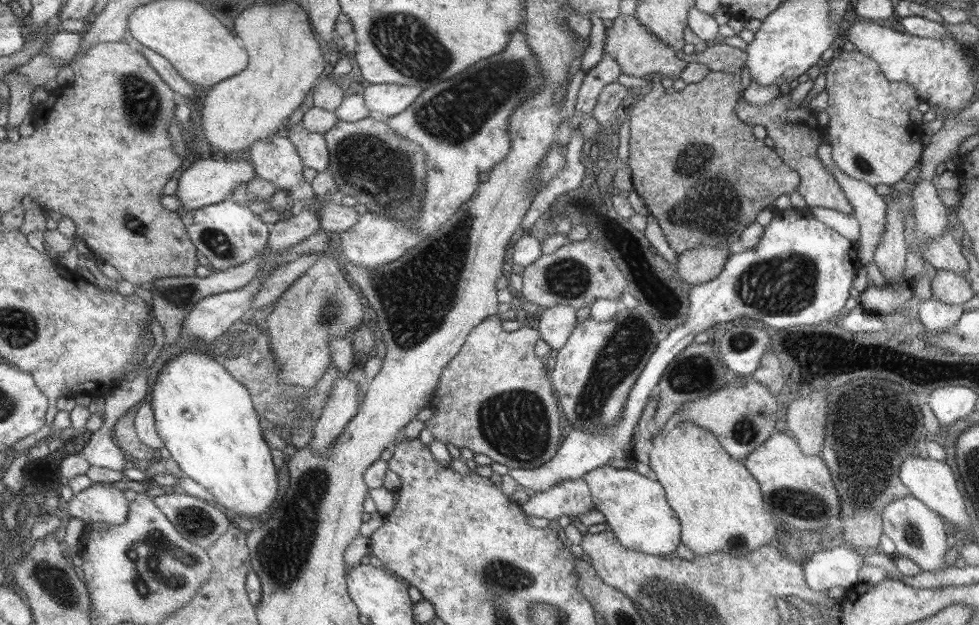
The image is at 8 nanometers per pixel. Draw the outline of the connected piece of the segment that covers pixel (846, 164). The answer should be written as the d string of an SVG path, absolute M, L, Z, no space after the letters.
M855 50L841 52L838 57L830 59L826 67L824 90L828 94L828 105L825 111L829 122L823 128L823 135L829 136L833 164L843 174L873 187L877 184L890 186L895 182L905 182L907 172L917 164L924 152L921 147L921 125L913 122L913 110L917 110L922 102L916 89L907 82L889 82L877 67L877 62Z

